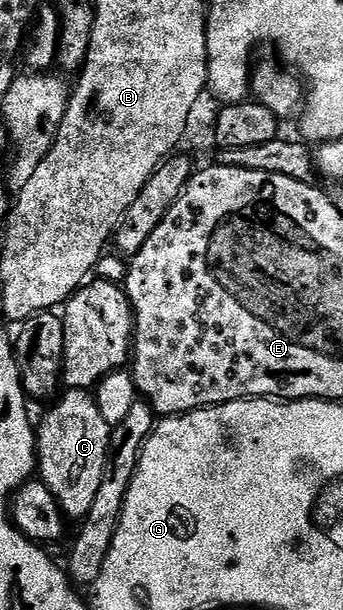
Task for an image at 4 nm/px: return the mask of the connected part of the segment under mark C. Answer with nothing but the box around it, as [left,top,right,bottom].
[36,389,111,519]

